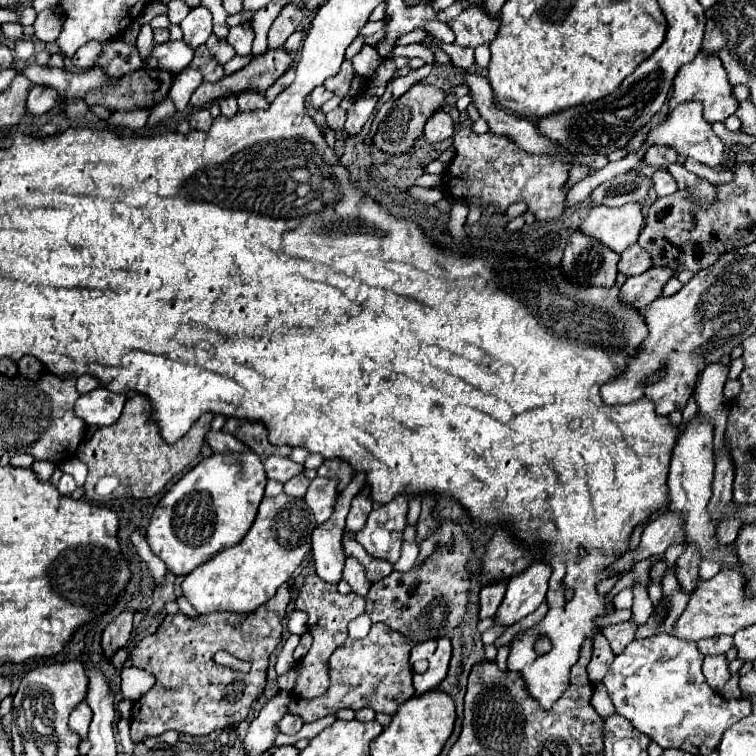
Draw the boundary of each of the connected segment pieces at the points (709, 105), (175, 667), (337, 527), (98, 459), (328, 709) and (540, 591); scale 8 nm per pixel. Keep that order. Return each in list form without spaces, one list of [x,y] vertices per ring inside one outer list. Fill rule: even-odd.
[[[703,51],[697,55],[697,59],[693,59],[693,63],[687,63],[685,67],[681,67],[681,71],[677,73],[677,79],[673,83],[673,97],[669,99],[669,113],[687,101],[699,101],[703,103],[703,117],[709,123],[717,123],[717,121],[725,121],[729,115],[733,115],[739,107],[737,99],[733,97],[733,85],[729,83],[723,65],[717,63],[715,57],[707,57]]]
[[[283,585],[273,599],[249,615],[225,611],[215,611],[197,619],[189,619],[183,613],[167,615],[157,633],[145,637],[131,651],[131,663],[155,677],[155,685],[133,703],[131,741],[143,743],[145,739],[159,737],[165,731],[201,737],[223,729],[229,723],[247,719],[253,701],[257,701],[265,689],[269,655],[281,641],[281,621],[289,599],[291,587]],[[219,649],[251,663],[251,671],[241,673],[213,663],[213,655]]]
[[[353,479],[345,491],[337,497],[333,515],[327,519],[327,523],[317,525],[313,529],[313,561],[317,575],[329,583],[341,581],[341,571],[345,565],[343,555],[343,529],[345,529],[345,517],[349,513],[353,497],[361,489],[361,479]]]
[[[143,395],[127,399],[121,417],[109,427],[99,427],[93,437],[81,443],[81,447],[77,449],[77,459],[81,459],[89,467],[89,475],[97,473],[99,477],[97,481],[93,481],[93,485],[96,483],[96,501],[108,502],[116,500],[117,497],[153,497],[199,455],[205,433],[211,429],[211,413],[201,415],[187,431],[187,435],[183,435],[177,443],[169,445],[161,439],[157,425],[147,419],[149,411],[151,403]]]
[[[375,623],[367,637],[363,639],[347,639],[341,647],[333,651],[329,657],[329,679],[331,685],[325,695],[311,701],[291,701],[289,713],[303,719],[303,723],[317,721],[325,715],[333,715],[339,709],[363,709],[371,707],[373,711],[383,711],[393,715],[401,703],[415,695],[415,687],[411,683],[413,669],[409,663],[411,643],[397,631],[385,627],[383,623]]]
[[[535,561],[523,571],[523,575],[515,575],[507,583],[505,599],[495,613],[495,625],[511,627],[533,613],[545,601],[549,575],[551,567],[543,561]]]

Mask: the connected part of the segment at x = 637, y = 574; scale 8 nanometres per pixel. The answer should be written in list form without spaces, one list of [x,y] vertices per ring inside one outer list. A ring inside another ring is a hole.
[[[654,555],[653,557],[637,562],[632,569],[617,581],[613,589],[606,595],[605,598],[607,601],[611,602],[616,594],[633,584],[635,581],[648,587],[650,583],[650,568],[663,557],[664,555]]]

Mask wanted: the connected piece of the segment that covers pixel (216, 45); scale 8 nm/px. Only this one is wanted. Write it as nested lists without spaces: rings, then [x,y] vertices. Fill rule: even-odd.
[[[211,35],[211,37],[209,37],[209,41],[207,41],[205,45],[209,47],[209,51],[217,57],[217,61],[219,61],[221,65],[235,57],[235,49],[233,49],[227,41],[219,41],[219,37],[217,37],[217,35]]]

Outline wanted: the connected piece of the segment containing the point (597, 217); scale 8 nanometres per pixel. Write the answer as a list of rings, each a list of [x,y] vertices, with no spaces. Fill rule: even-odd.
[[[629,203],[623,207],[593,207],[581,223],[581,231],[593,235],[613,251],[621,253],[633,245],[643,225],[643,205]]]

